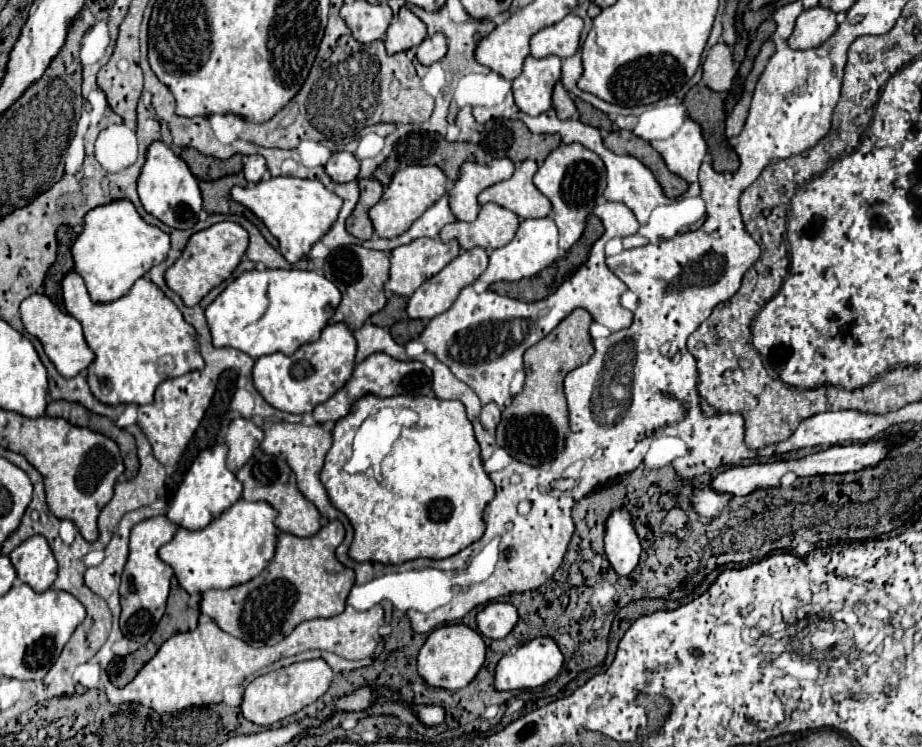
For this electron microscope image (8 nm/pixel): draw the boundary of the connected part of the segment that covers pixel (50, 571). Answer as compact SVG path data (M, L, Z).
M43 536L27 538L9 554L9 558L17 570L17 578L35 592L45 592L53 586L57 578L57 562Z

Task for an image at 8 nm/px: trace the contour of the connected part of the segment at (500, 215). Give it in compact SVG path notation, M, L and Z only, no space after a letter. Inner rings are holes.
M485 204L473 222L453 222L441 230L441 240L459 240L461 250L471 250L481 246L485 250L495 250L509 244L519 228L519 218L511 210L499 204Z

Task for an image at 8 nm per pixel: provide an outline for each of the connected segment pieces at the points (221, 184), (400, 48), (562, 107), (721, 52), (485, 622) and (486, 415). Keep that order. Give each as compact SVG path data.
M235 174L215 182L199 182L203 194L203 210L209 214L229 214L229 192L233 186L247 186L245 176Z
M401 8L401 12L391 22L383 42L389 54L397 54L417 48L425 40L425 36L427 36L425 24L409 8Z
M557 82L555 90L553 90L553 106L555 106L555 112L561 120L567 120L567 118L577 114L577 108L575 108L573 100L569 98L569 92L563 88L561 82Z
M725 42L715 44L703 62L703 82L711 90L723 92L723 90L731 88L735 74L737 74L737 70L733 66L731 48Z
M491 602L477 614L477 626L487 638L505 638L517 622L517 608L509 602Z
M493 402L487 404L487 406L483 406L483 410L481 410L481 424L483 424L483 428L487 432L495 432L499 422L501 422L501 410L499 410L499 406L493 404Z

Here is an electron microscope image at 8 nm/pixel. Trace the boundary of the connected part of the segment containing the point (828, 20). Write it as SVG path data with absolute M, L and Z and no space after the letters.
M815 6L809 10L803 10L803 14L797 18L795 30L789 38L789 46L793 50L809 50L821 46L833 32L837 30L835 12Z

